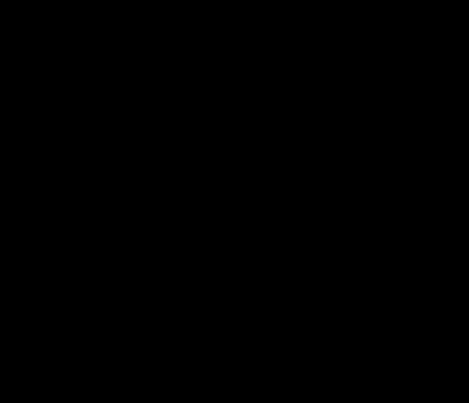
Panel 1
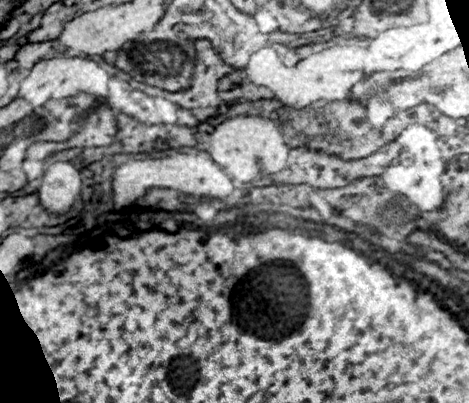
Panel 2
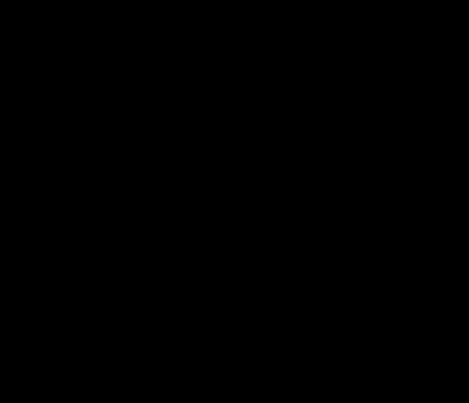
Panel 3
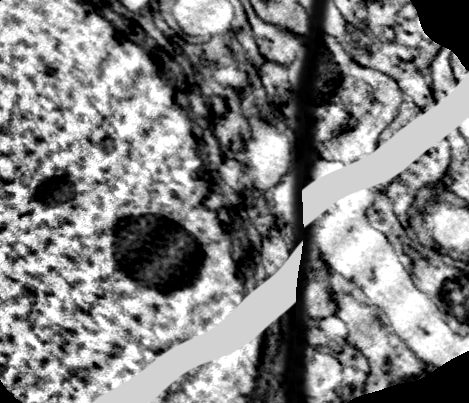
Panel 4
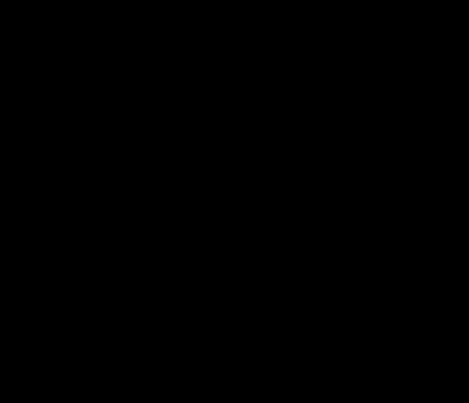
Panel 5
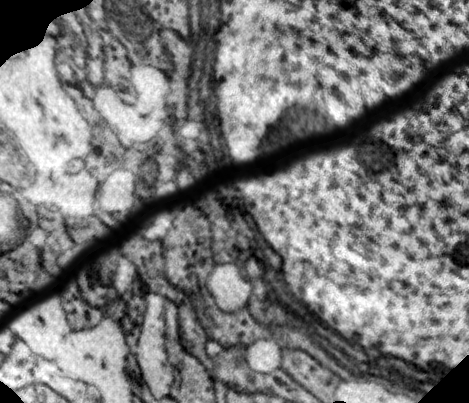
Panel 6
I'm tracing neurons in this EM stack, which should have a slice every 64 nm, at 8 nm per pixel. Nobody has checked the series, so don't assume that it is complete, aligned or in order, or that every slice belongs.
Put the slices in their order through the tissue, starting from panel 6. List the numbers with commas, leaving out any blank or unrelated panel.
6, 2, 4

